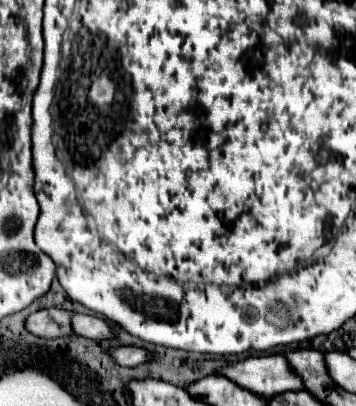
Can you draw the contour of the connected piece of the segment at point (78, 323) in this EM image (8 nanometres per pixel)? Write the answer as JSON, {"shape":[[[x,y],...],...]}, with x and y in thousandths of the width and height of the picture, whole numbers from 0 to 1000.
{"shape":[[[202,773],[208,818],[258,837],[320,837],[326,813],[303,803],[303,793],[281,778],[242,778],[242,773]]]}

